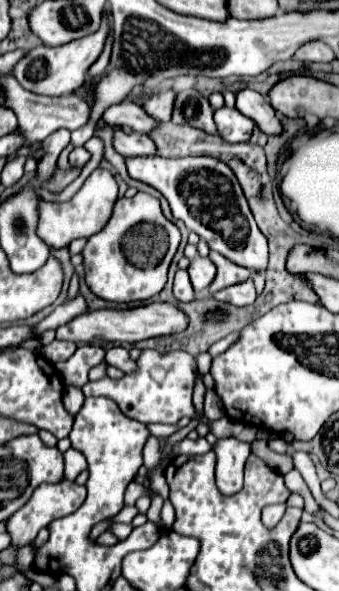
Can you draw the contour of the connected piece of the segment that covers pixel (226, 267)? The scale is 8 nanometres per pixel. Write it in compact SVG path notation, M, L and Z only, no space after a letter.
M211 252L209 258L217 266L217 276L211 282L211 286L209 286L209 292L211 294L215 294L217 290L223 290L223 288L227 288L231 284L243 282L243 280L247 280L251 276L251 270L249 268L239 268L237 264L233 264L231 260L227 260L219 252Z

